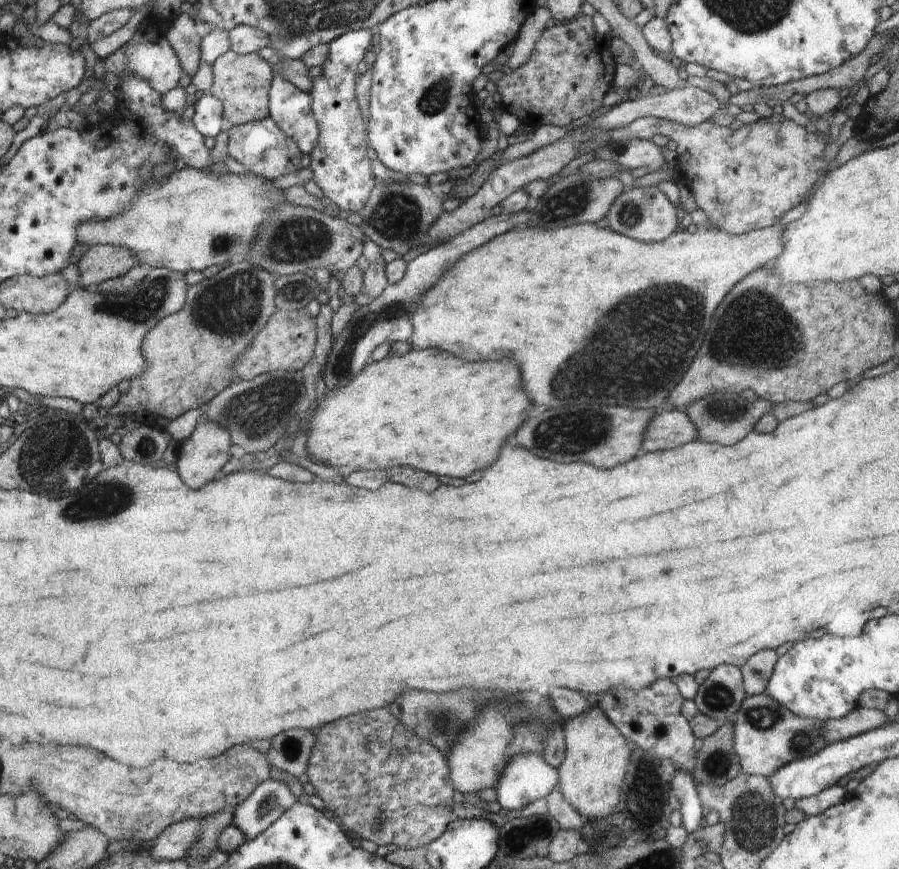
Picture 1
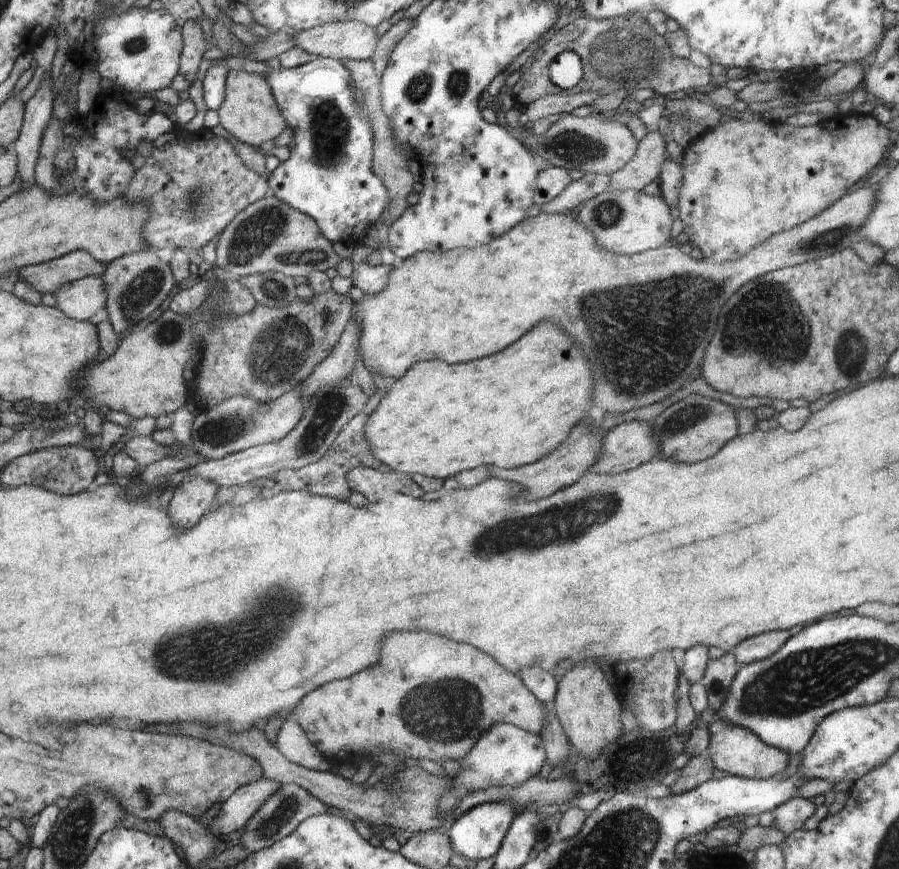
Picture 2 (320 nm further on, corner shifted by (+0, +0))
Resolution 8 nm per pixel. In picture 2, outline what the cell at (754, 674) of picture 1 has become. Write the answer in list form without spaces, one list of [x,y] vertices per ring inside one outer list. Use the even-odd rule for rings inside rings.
[[[789,630],[763,632],[742,640],[733,648],[732,653],[741,667],[773,655],[790,637]]]

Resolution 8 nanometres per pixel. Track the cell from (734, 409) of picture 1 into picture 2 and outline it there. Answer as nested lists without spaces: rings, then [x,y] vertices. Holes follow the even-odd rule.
[[[696,393],[674,402],[651,422],[651,436],[659,450],[656,458],[694,463],[714,456],[739,434],[735,410],[736,408],[722,401]]]

